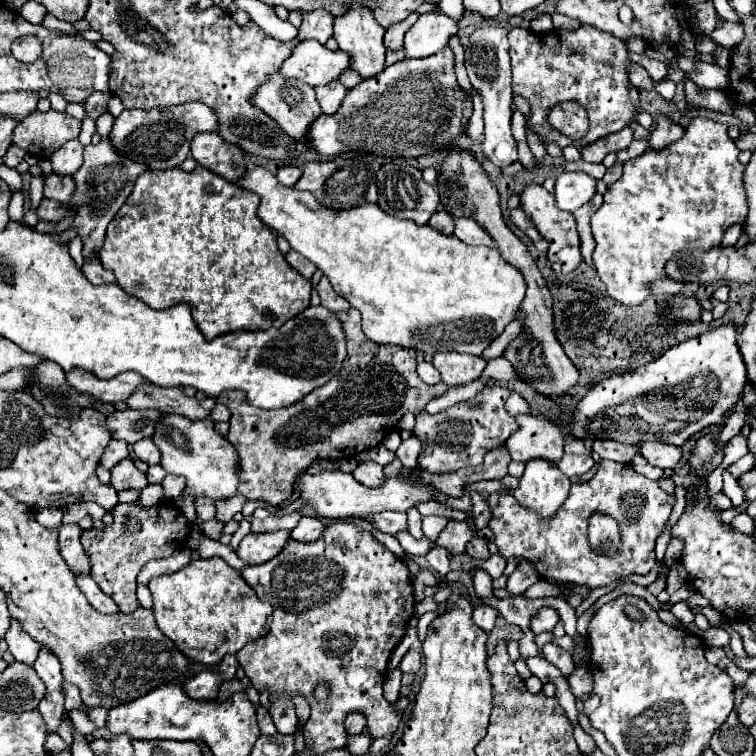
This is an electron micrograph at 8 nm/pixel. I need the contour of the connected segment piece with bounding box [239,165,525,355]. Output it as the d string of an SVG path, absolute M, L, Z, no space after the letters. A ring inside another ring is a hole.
M253 167L251 171L245 171L243 179L239 181L239 187L247 189L247 191L253 191L261 197L261 205L259 205L259 219L269 227L273 229L275 233L283 235L289 245L299 251L299 255L303 255L305 259L313 261L317 265L317 269L323 271L323 275L329 279L329 283L333 285L333 289L345 297L351 307L355 307L361 317L363 317L363 333L377 345L399 345L399 347L405 347L405 349L415 349L417 353L423 353L423 355L433 355L433 353L447 353L447 351L457 351L457 353L471 353L471 355L479 355L483 353L489 343L503 333L505 325L511 323L519 311L519 305L525 297L525 279L523 275L519 273L519 269L515 269L513 265L509 265L497 249L489 249L489 247L469 247L465 243L461 243L457 237L453 235L443 235L435 229L431 229L429 225L425 227L417 227L413 221L407 221L407 219L397 219L393 215L387 215L385 211L379 209L377 203L367 203L367 205L361 205L361 207L355 207L355 209L343 209L343 211L337 211L337 209L327 209L325 205L317 203L317 199L307 193L307 191L297 191L295 187L285 187L277 181L275 175L271 175L265 167Z

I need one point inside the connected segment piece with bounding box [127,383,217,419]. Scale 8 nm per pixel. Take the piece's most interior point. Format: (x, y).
(167, 400)

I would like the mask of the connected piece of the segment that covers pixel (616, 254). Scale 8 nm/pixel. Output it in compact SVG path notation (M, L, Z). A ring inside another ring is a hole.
M695 117L685 135L663 151L647 151L623 165L623 175L605 195L603 205L591 217L591 233L595 239L593 261L609 297L623 305L639 305L651 295L647 283L665 279L665 263L679 251L711 249L723 239L727 227L743 223L747 217L747 195L743 187L745 165L737 159L739 149L727 135L727 127L705 117Z

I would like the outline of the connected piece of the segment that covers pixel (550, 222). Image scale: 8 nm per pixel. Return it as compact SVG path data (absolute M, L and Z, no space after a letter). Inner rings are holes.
M527 185L521 193L519 193L519 207L523 207L523 211L531 217L531 221L535 223L537 231L541 233L541 237L549 243L547 249L547 259L551 263L551 269L557 275L565 275L571 273L579 267L581 263L581 251L579 251L579 235L577 235L577 227L575 227L575 217L571 213L563 213L557 205L555 205L555 197L545 191L541 185Z

